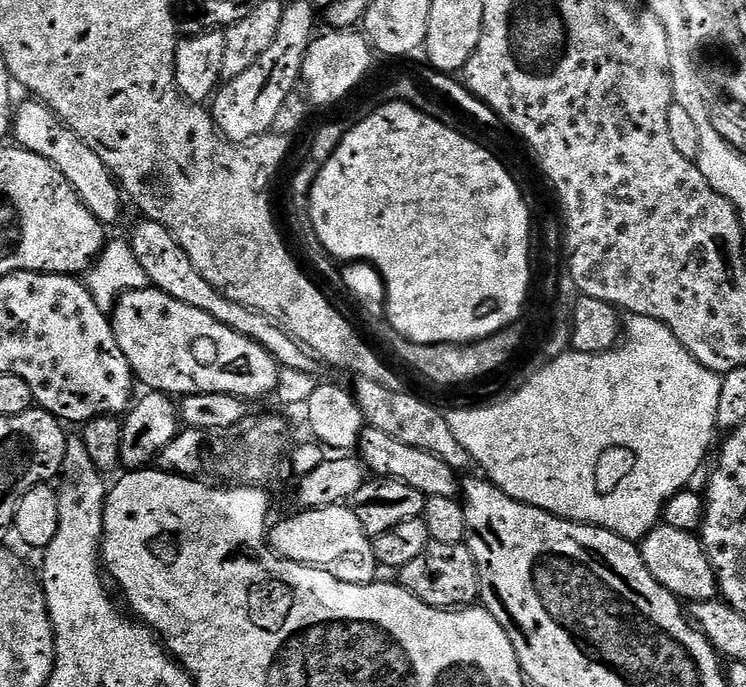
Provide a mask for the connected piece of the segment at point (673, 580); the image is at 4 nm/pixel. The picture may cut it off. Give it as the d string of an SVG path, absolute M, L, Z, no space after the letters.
M661 523L651 533L639 541L638 547L642 554L642 562L646 562L646 570L658 578L670 594L674 594L681 602L706 603L718 596L716 571L704 550L704 541L699 535L674 530L670 525Z

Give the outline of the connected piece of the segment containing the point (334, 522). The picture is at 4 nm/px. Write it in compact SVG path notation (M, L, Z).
M335 504L329 508L309 508L297 513L297 516L288 516L271 525L272 551L308 568L321 568L347 584L371 584L377 579L373 537L368 535L362 522L358 522L358 514L354 514L351 507Z

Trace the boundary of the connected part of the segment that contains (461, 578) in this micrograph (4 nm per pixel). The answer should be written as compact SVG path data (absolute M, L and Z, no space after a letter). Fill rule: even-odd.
M430 543L418 558L398 570L398 576L400 587L426 602L426 606L459 610L475 605L480 598L480 571L467 543Z

